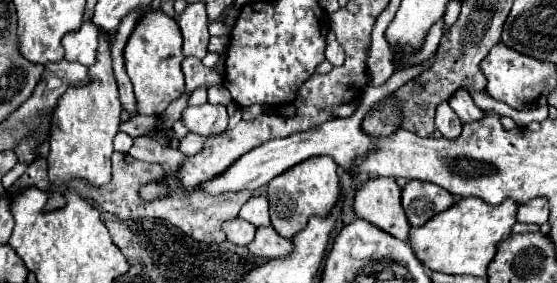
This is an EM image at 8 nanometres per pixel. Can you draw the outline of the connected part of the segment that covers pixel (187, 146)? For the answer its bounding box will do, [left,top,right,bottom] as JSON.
[180,133,208,155]

